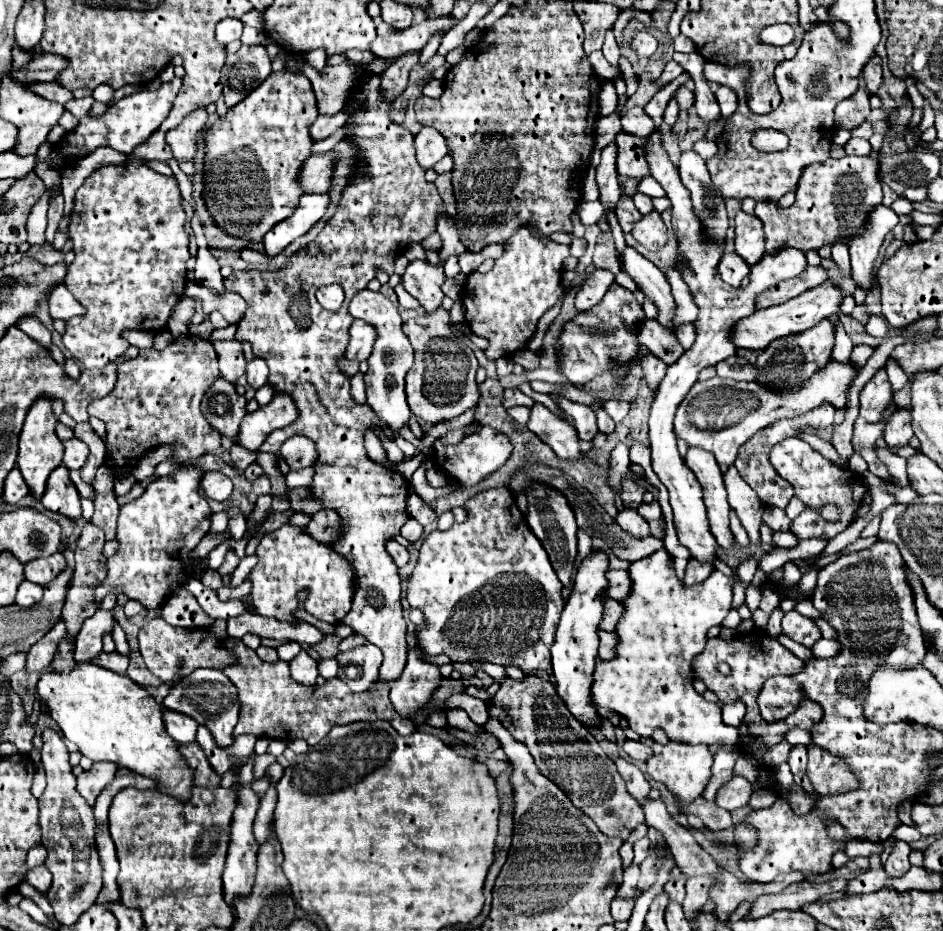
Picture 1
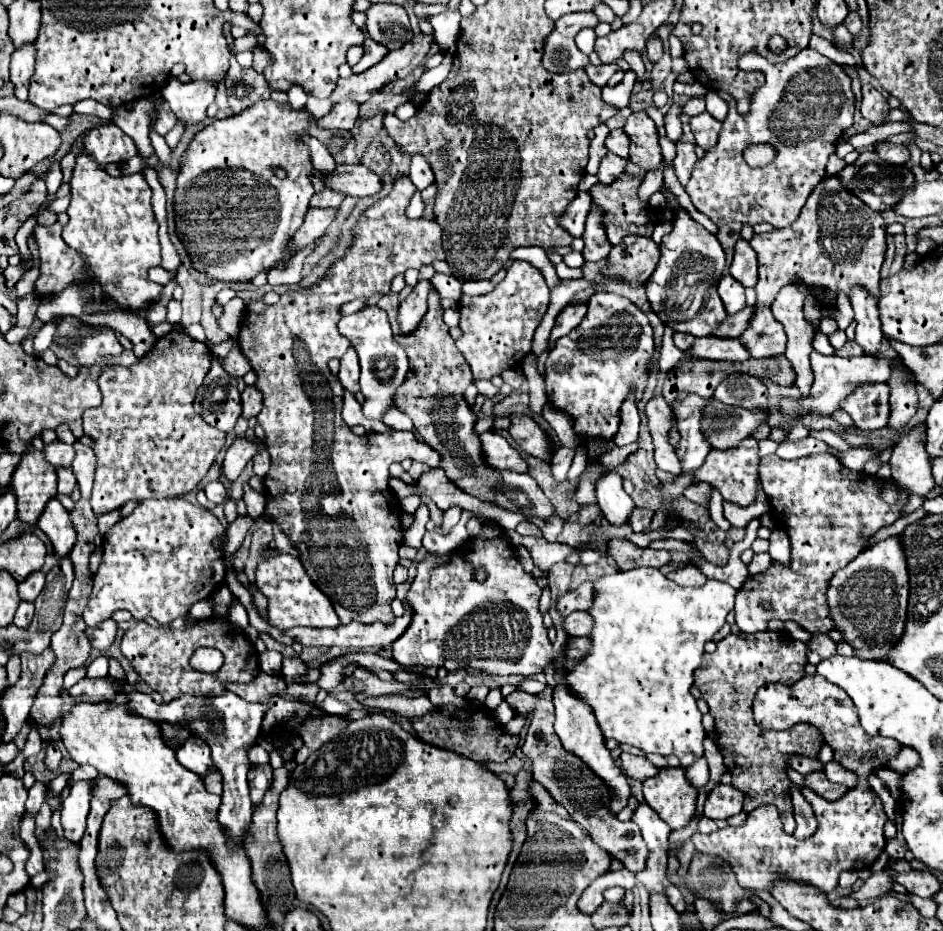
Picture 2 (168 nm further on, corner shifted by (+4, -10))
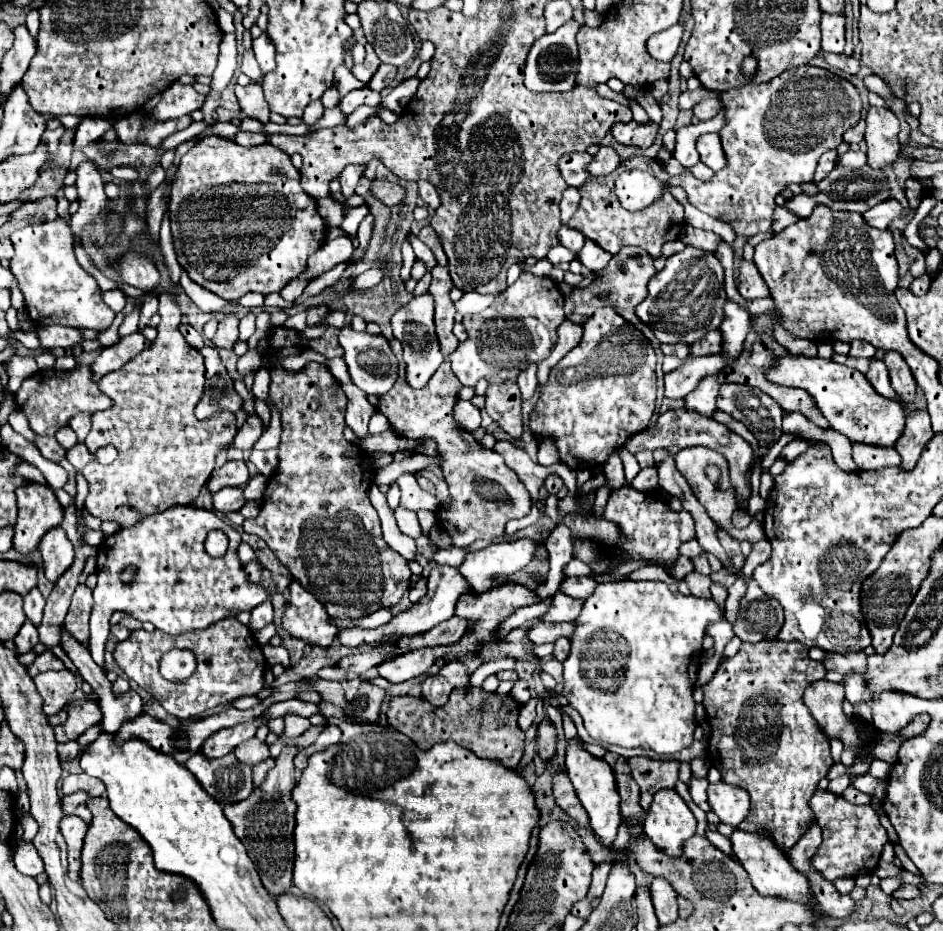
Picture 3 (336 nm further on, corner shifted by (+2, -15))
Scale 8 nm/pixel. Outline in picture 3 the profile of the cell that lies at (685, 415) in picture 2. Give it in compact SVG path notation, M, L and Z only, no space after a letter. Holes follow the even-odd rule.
M710 375L702 379L702 383L684 397L684 407L692 409L704 417L712 417L716 413L716 397L718 397L718 377Z

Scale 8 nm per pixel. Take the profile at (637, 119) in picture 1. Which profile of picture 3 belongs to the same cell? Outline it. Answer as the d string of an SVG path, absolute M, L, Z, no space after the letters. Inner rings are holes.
M600 147L594 161L590 163L588 171L596 177L602 177L602 175L610 175L620 163L622 163L622 157L616 153L614 147Z

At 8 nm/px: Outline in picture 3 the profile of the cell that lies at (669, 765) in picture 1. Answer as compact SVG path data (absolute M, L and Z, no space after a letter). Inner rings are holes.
M660 789L648 809L644 833L668 855L678 857L682 841L696 833L696 817L674 789Z

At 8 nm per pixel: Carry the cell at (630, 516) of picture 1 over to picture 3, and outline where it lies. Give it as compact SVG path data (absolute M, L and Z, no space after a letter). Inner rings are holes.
M616 453L610 455L610 459L602 465L602 471L606 475L606 487L610 487L612 491L616 491L624 485L624 469L622 469L622 461Z

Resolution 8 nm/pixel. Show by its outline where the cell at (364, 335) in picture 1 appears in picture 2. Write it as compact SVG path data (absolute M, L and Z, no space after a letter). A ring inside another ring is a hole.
M348 348L346 356L342 356L342 360L340 360L338 380L342 382L342 386L344 386L350 394L358 394L358 392L360 392L358 376L360 376L360 366L358 366L356 352L354 352L354 348Z

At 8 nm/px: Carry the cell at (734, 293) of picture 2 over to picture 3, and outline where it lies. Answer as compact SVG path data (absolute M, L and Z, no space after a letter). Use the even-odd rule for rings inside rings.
M728 299L724 305L724 321L720 325L722 337L724 337L724 353L728 359L736 359L738 353L742 351L742 343L750 331L750 313L740 307L736 301Z

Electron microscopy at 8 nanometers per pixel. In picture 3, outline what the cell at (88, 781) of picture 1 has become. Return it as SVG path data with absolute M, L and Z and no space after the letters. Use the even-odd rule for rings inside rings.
M68 815L62 819L60 827L62 827L62 835L68 843L68 873L72 879L76 879L76 875L80 873L80 851L84 847L84 837L86 837L88 825L82 817Z

